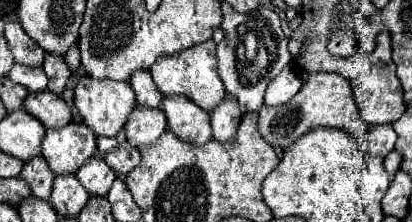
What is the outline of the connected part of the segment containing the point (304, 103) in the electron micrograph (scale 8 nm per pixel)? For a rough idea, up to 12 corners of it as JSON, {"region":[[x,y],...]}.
{"region":[[319,72],[275,108],[263,106],[261,138],[287,150],[321,126],[365,142],[351,86]]}

